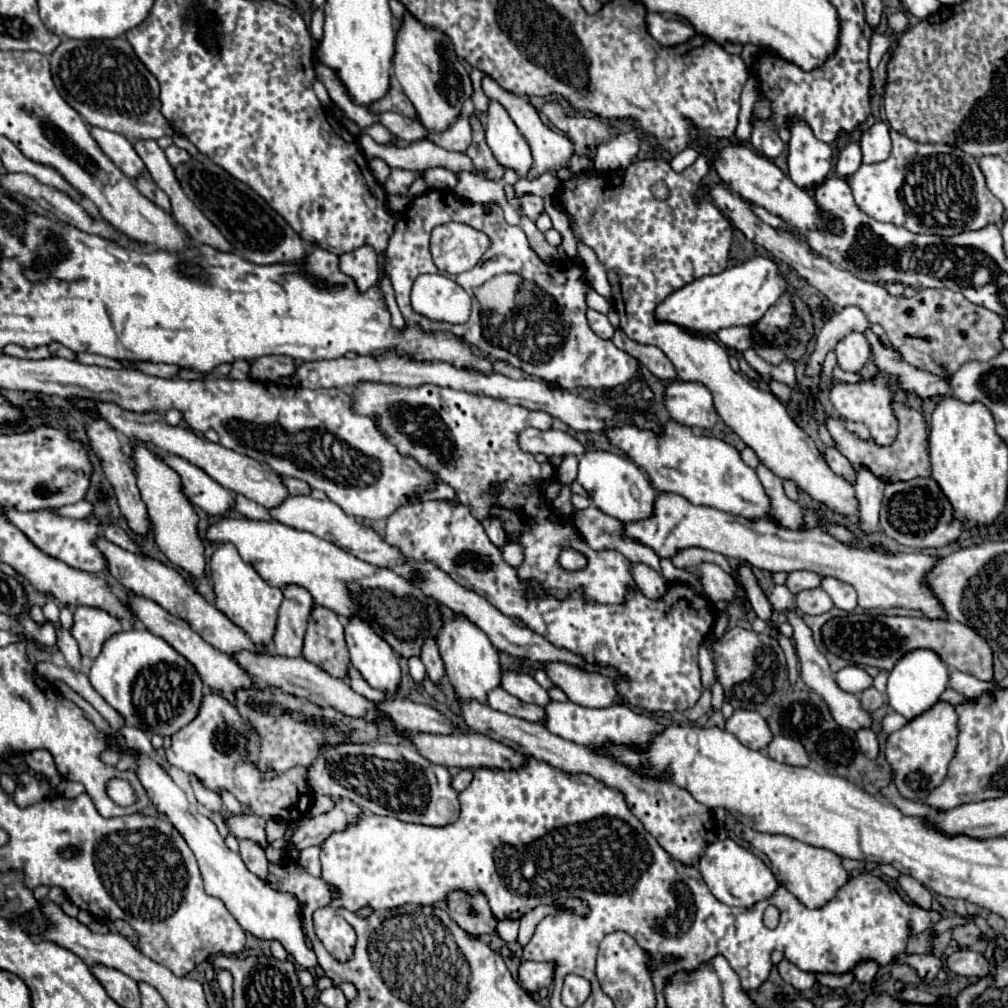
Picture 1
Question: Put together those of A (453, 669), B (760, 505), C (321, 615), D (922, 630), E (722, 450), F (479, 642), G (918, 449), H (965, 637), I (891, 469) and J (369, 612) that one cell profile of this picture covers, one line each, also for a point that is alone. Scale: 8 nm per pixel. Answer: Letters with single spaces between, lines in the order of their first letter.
A F
B E
C
D H
G I
J

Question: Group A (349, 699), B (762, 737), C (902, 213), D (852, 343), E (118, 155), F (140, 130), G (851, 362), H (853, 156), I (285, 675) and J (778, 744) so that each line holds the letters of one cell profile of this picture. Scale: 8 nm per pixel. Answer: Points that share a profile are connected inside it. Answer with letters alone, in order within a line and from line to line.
A I
B
C
D G
E
F
H
J

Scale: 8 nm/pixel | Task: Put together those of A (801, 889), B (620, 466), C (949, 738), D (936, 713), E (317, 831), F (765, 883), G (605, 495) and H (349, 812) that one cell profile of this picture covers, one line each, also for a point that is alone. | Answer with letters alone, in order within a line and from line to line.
A
B G
C D
E H
F

